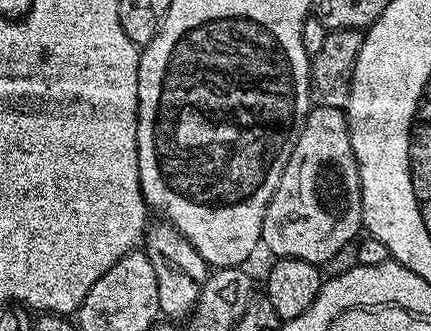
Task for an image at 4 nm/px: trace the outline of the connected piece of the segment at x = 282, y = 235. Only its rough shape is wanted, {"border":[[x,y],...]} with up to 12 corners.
{"border":[[307,114],[262,245],[324,264],[363,229],[347,115]]}

